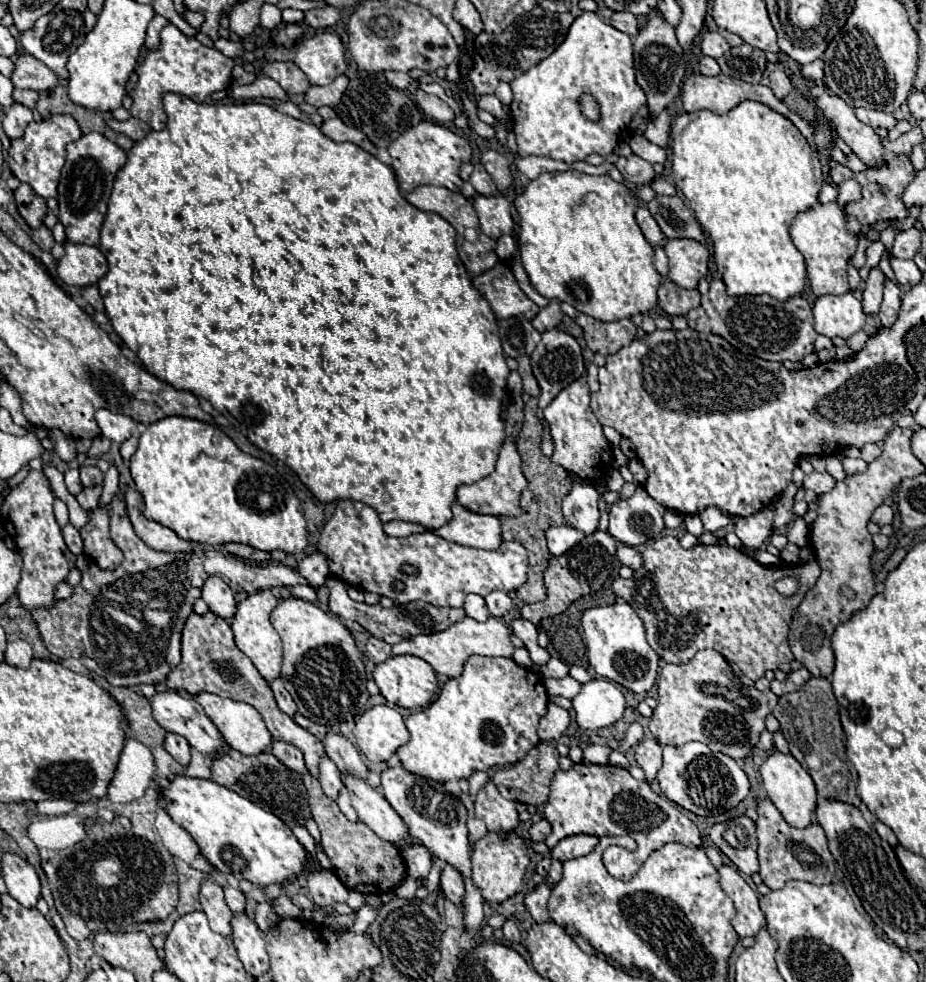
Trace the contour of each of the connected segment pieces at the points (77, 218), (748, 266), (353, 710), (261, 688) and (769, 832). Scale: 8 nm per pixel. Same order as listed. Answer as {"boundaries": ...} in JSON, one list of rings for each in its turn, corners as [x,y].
{"boundaries":[[[[87,133],[79,141],[67,145],[67,161],[59,181],[59,221],[65,225],[65,235],[73,243],[97,245],[99,229],[107,213],[107,201],[115,181],[115,173],[125,165],[125,151],[103,137],[101,133]]],[[[743,101],[725,115],[707,109],[679,115],[671,127],[671,149],[673,181],[713,241],[717,271],[727,285],[727,293],[733,297],[767,293],[779,301],[799,295],[805,287],[807,273],[803,255],[791,241],[789,227],[801,211],[817,203],[823,185],[819,153],[807,143],[801,131],[771,107],[757,101]]],[[[297,597],[281,599],[271,613],[271,623],[283,641],[281,679],[285,681],[285,689],[291,693],[297,711],[313,723],[331,729],[345,721],[349,713],[357,719],[367,709],[369,691],[365,687],[363,655],[347,627],[321,607]]],[[[211,611],[207,615],[191,613],[185,621],[185,627],[183,627],[181,653],[183,653],[181,663],[177,667],[173,667],[173,671],[165,679],[165,685],[169,689],[187,691],[193,697],[201,695],[201,693],[215,693],[219,697],[229,697],[233,701],[243,701],[243,703],[253,705],[261,713],[261,717],[263,717],[267,729],[271,731],[273,739],[281,739],[281,741],[297,745],[305,755],[307,769],[315,777],[319,777],[319,761],[325,755],[323,743],[315,735],[311,735],[307,729],[299,727],[289,715],[285,715],[277,707],[273,693],[269,689],[269,683],[259,675],[259,671],[255,669],[251,659],[235,647],[231,627],[225,619],[217,617]]],[[[771,799],[757,801],[757,855],[759,855],[759,875],[769,889],[781,889],[791,879],[809,881],[815,885],[831,883],[835,875],[835,859],[827,847],[827,837],[817,823],[797,829],[785,823],[781,811],[773,805]]]]}

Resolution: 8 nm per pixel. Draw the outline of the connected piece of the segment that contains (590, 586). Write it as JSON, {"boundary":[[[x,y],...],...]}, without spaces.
{"boundary":[[[597,529],[595,533],[591,533],[583,541],[579,541],[575,547],[571,547],[567,553],[563,553],[559,557],[551,557],[549,567],[545,569],[547,599],[539,601],[539,603],[533,603],[533,605],[523,605],[521,617],[537,625],[545,617],[553,617],[557,613],[563,613],[575,599],[601,589],[605,579],[613,571],[615,545],[617,545],[617,541],[609,533]]]}

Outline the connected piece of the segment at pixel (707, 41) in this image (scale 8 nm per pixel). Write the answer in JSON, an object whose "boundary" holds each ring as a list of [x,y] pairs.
{"boundary":[[[707,31],[707,33],[703,33],[703,37],[701,37],[701,51],[703,51],[703,55],[709,55],[709,57],[717,59],[717,57],[721,57],[725,51],[729,51],[729,45],[727,45],[727,41],[725,41],[719,33]]]}

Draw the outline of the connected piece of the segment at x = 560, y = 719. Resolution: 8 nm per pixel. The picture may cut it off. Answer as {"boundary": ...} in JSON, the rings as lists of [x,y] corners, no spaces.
{"boundary":[[[553,703],[547,705],[547,715],[541,719],[539,725],[539,739],[541,741],[559,741],[565,729],[569,727],[569,713]]]}

